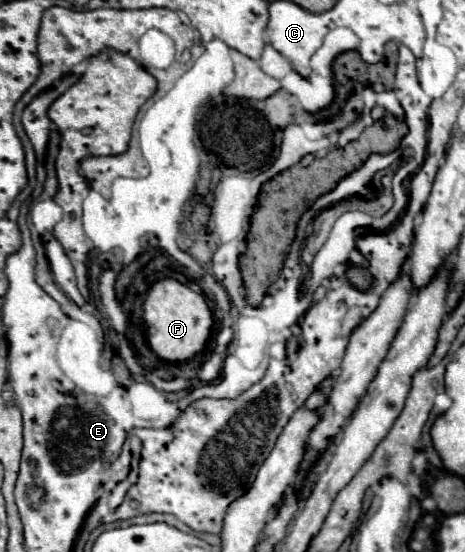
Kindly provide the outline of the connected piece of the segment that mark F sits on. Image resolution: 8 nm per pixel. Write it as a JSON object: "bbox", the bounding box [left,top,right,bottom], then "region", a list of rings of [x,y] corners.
{"bbox":[144,279,213,363],"region":[[[176,279],[158,281],[144,301],[144,323],[146,339],[150,349],[168,363],[180,363],[192,359],[198,351],[203,351],[213,327],[213,313],[206,307],[204,299],[190,287],[178,283]]]}

